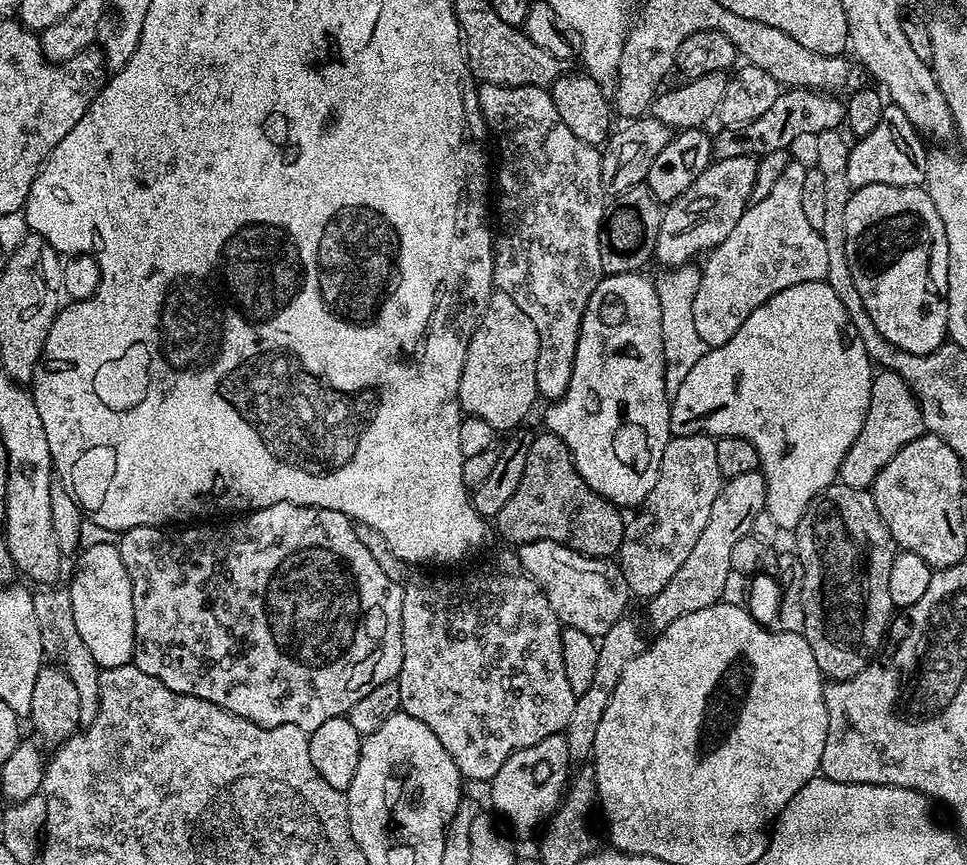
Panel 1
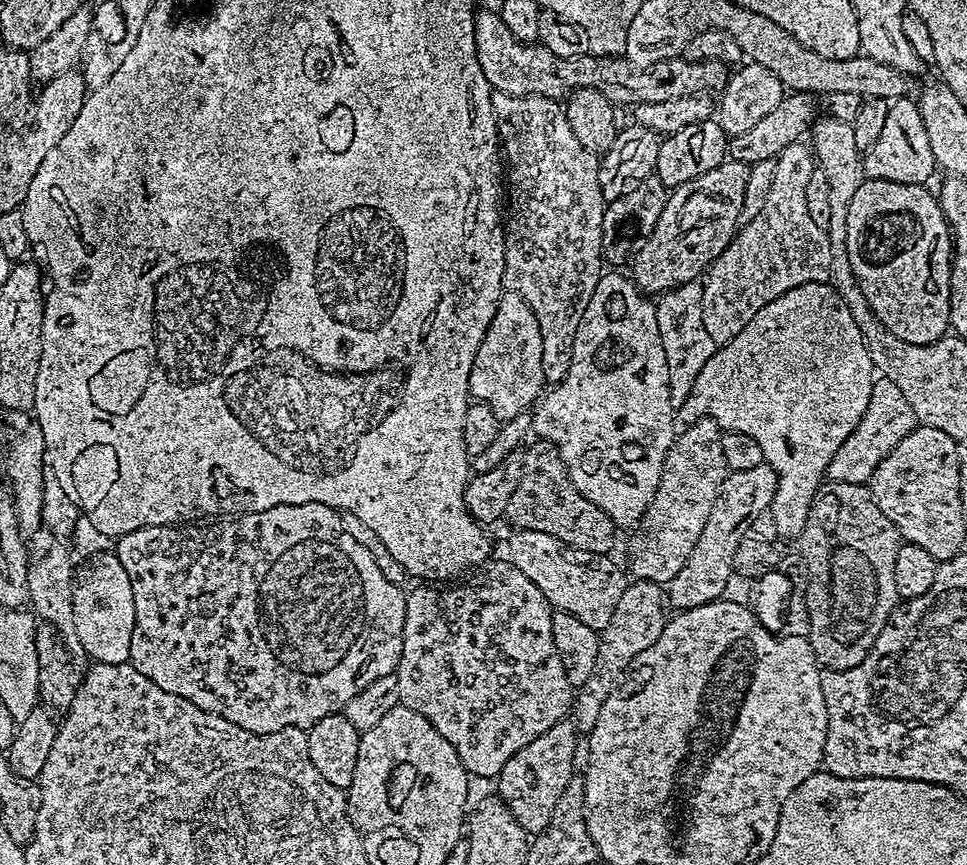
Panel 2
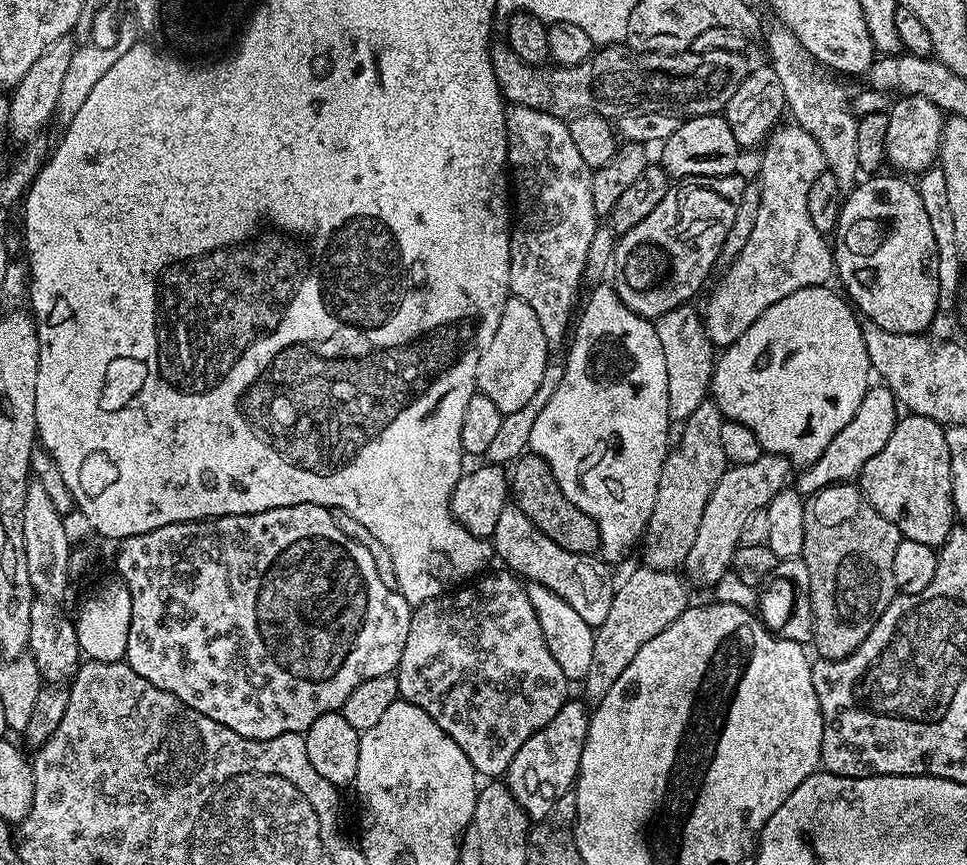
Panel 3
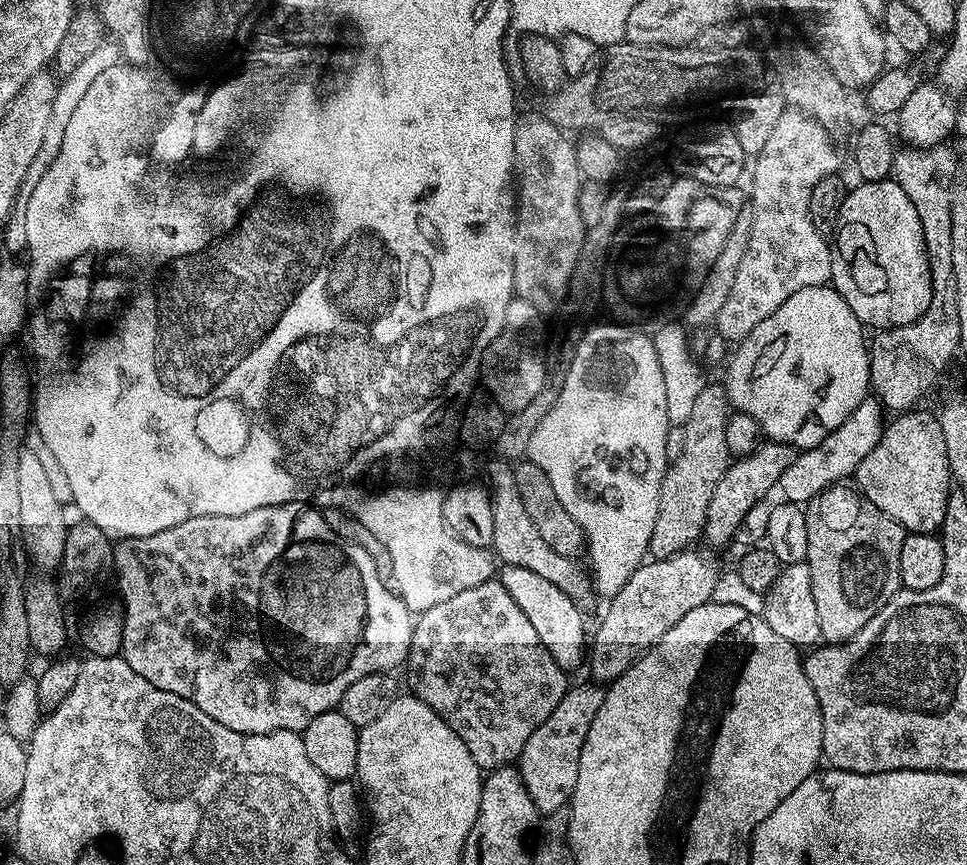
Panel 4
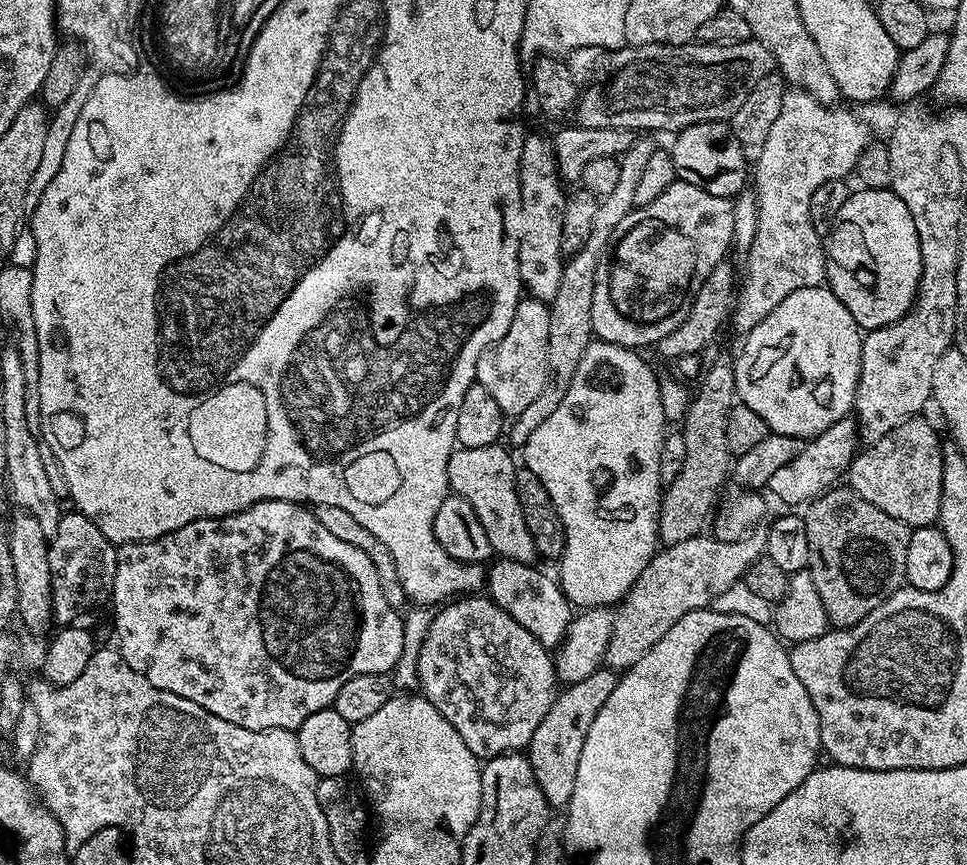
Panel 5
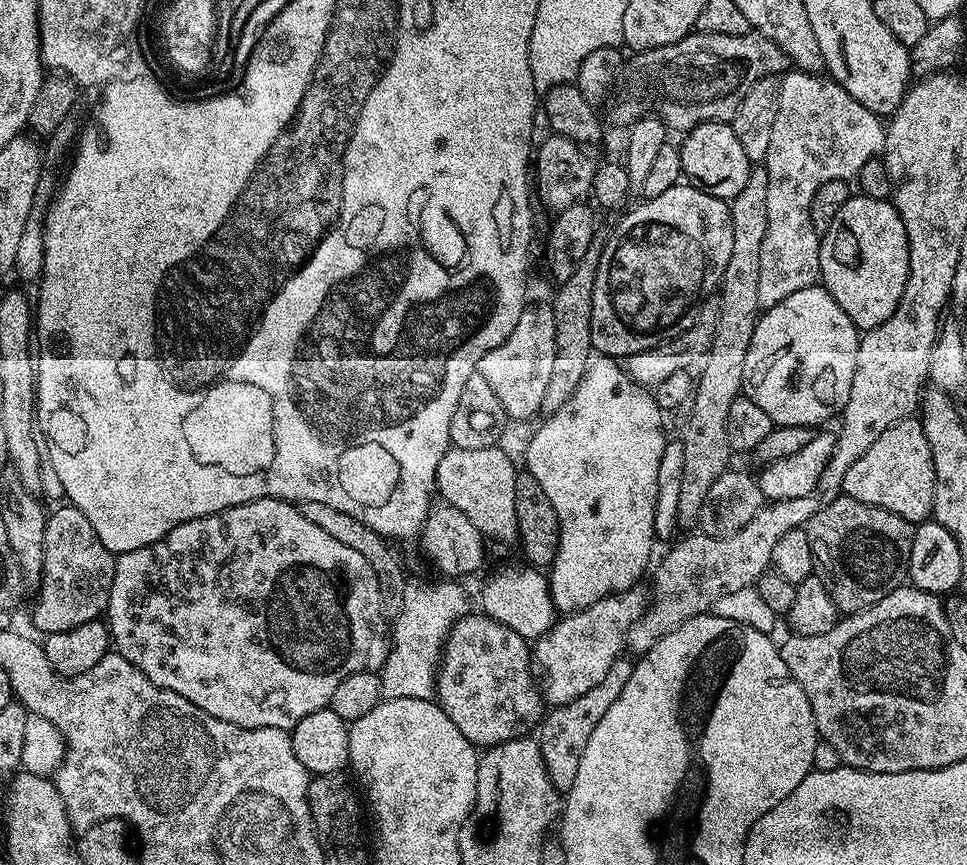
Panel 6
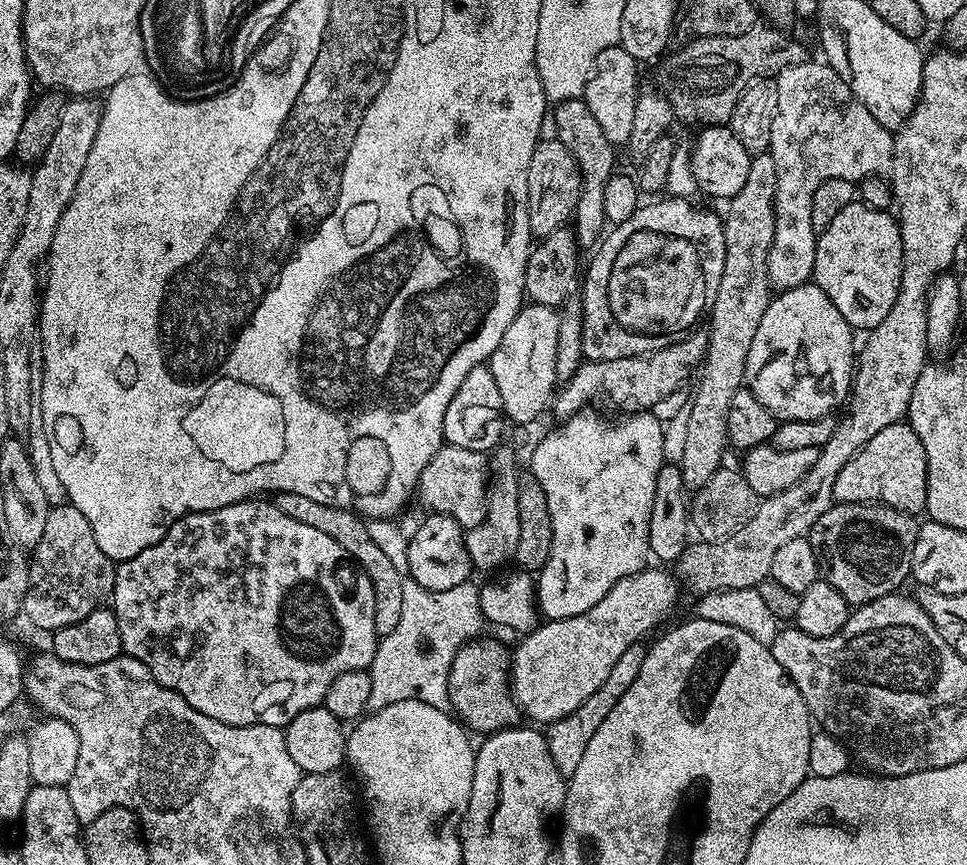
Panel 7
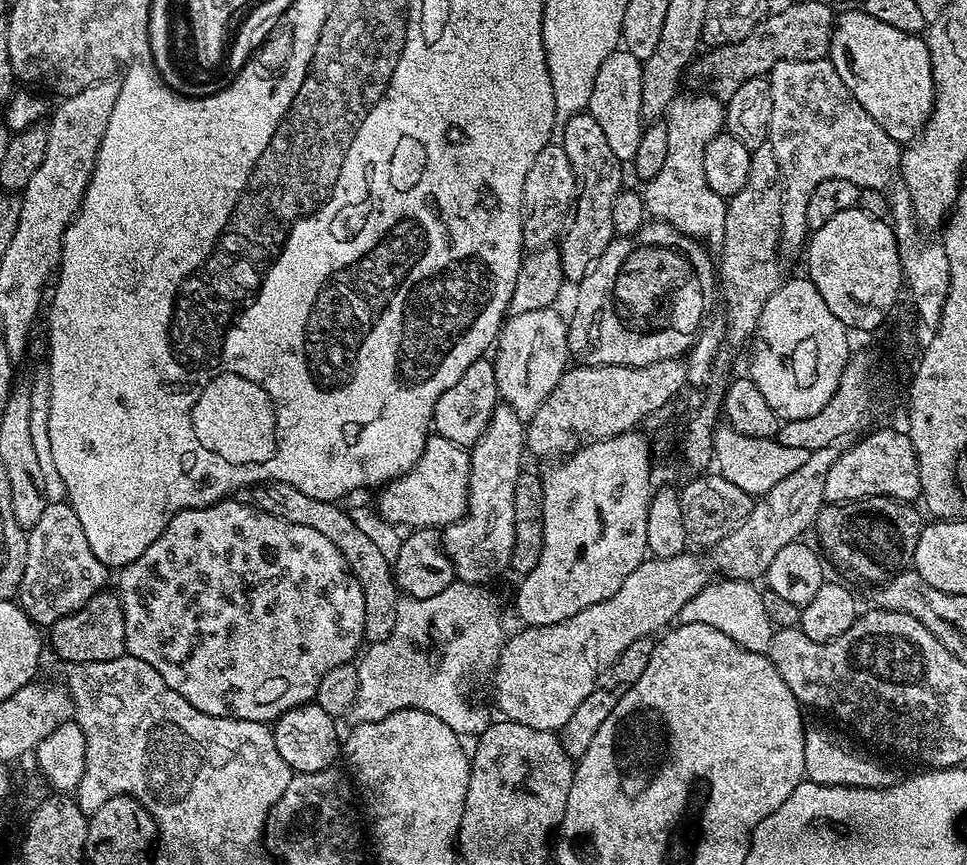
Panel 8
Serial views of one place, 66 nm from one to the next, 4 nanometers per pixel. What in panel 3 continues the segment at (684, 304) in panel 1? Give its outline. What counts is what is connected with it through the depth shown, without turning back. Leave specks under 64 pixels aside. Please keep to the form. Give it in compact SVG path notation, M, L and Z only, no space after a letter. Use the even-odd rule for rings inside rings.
M687 304L675 307L657 317L654 322L666 362L668 416L674 422L687 420L707 397L715 368L714 346L705 334L701 313L693 306Z

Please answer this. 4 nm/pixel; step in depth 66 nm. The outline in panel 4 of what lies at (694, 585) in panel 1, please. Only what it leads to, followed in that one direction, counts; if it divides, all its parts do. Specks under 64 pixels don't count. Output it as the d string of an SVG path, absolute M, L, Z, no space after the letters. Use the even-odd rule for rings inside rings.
M777 440L761 443L758 450L749 456L741 456L729 463L726 474L714 486L714 498L710 498L710 506L706 506L706 522L704 523L703 543L708 543L709 549L720 548L723 544L732 544L742 518L746 516L750 506L761 503L768 491L775 489L780 482L780 476L786 474L790 462L798 454L797 448L783 444Z

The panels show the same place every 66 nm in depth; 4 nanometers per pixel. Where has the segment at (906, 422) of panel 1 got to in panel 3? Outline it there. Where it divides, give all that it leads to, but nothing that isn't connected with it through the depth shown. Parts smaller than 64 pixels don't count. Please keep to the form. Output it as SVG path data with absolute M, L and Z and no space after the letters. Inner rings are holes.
M887 386L879 387L869 387L866 398L862 398L862 406L858 406L858 414L854 414L854 418L850 418L850 422L846 422L838 434L834 434L830 446L822 450L819 458L801 471L804 472L798 485L801 493L811 494L829 488L831 484L855 481L863 472L866 462L870 462L870 458L874 458L874 454L878 454L878 450L890 442L898 423L898 401Z

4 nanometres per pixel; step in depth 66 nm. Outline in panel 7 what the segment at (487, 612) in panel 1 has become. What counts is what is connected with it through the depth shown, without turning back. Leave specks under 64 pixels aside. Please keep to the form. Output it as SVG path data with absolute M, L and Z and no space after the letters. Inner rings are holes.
M484 639L470 640L458 650L448 675L448 703L465 729L491 734L517 727L522 713L512 697L509 645Z

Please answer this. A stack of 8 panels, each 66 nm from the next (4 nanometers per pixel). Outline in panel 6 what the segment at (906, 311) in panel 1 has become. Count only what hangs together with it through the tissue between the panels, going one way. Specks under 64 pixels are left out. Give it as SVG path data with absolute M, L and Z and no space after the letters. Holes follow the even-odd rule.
M863 194L849 195L846 206L842 206L842 210L838 210L838 214L834 214L834 222L830 222L828 229L821 235L819 283L832 295L834 302L838 302L838 306L842 306L842 310L846 310L850 322L854 322L857 329L860 330L867 330L878 326L882 322L886 322L886 318L890 318L890 314L894 314L894 310L902 298L902 290L906 290L906 278L908 277L909 270L910 250L908 249L908 239L906 238L906 226L898 214L895 203L891 199L879 200L878 198L870 198Z

